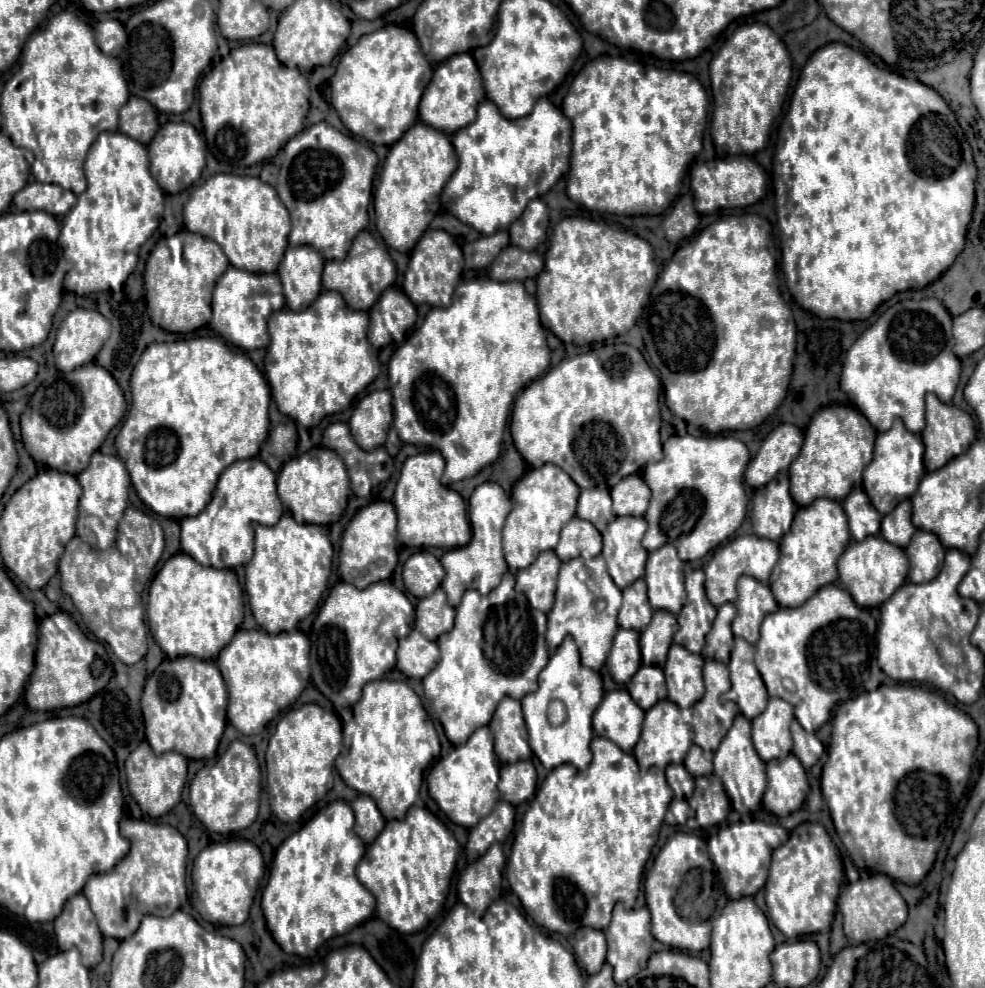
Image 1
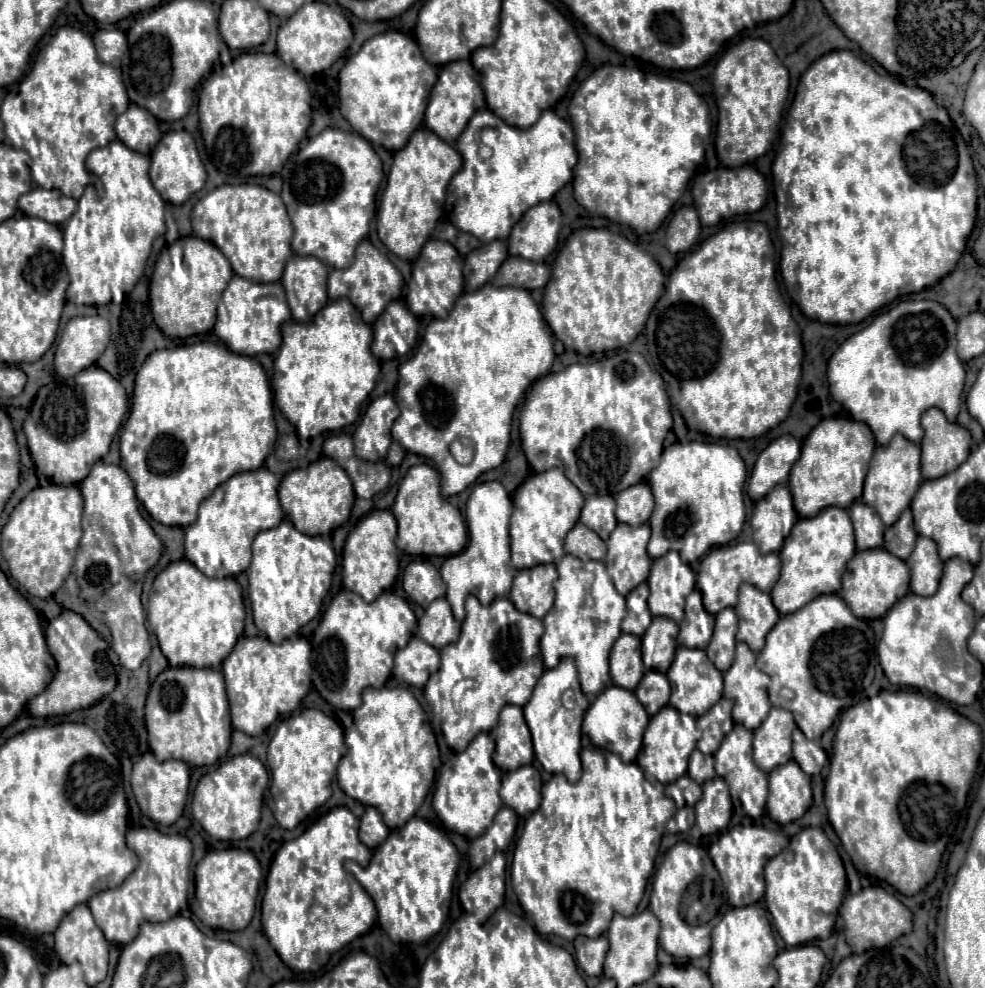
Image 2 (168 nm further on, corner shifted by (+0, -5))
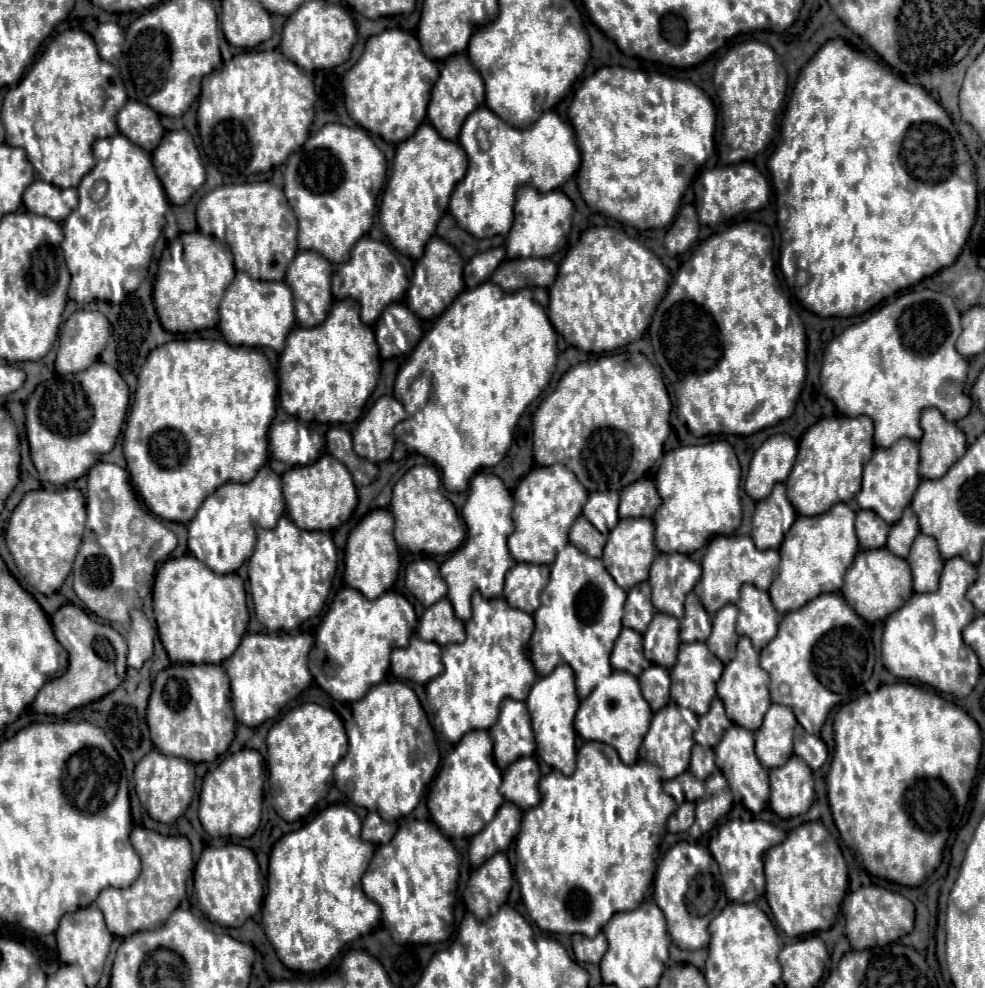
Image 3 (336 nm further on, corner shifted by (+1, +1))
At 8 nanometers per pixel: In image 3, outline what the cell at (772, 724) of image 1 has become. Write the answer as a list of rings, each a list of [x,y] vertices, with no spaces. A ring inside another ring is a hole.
[[[773,703],[765,713],[761,729],[755,731],[755,753],[763,767],[773,769],[785,765],[793,755],[793,729],[797,719],[785,705]]]

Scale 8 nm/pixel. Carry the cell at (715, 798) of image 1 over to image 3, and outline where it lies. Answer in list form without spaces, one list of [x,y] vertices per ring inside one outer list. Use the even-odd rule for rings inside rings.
[[[713,773],[705,779],[705,791],[707,797],[695,803],[695,821],[689,829],[690,835],[694,838],[699,838],[709,829],[713,829],[715,823],[725,817],[733,805],[731,789],[721,773]]]

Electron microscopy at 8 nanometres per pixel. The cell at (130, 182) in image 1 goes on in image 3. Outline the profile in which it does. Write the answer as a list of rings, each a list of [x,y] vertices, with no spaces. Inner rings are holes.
[[[125,135],[97,139],[95,167],[79,183],[79,207],[65,219],[61,251],[71,273],[69,299],[91,303],[95,299],[120,304],[147,277],[153,247],[165,227],[169,201],[153,169],[151,155]]]

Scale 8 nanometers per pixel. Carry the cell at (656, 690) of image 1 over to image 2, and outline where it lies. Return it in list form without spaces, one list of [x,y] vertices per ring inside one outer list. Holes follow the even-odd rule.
[[[646,671],[634,693],[636,693],[638,701],[646,707],[646,713],[656,715],[664,705],[668,705],[670,683],[668,683],[666,675],[658,673],[658,671]]]

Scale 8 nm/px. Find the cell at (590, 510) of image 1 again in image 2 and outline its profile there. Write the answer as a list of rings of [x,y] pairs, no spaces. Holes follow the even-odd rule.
[[[590,495],[580,511],[580,521],[606,541],[618,523],[614,517],[614,505],[616,503],[610,495]]]

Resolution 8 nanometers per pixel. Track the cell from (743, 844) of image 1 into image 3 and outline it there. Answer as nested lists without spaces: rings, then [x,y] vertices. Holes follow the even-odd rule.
[[[729,819],[719,827],[719,833],[711,839],[709,849],[715,861],[719,863],[723,883],[727,889],[729,901],[735,903],[751,903],[765,893],[765,875],[763,875],[763,855],[769,847],[779,845],[785,839],[785,831],[771,825],[770,822],[743,821],[743,819]]]

